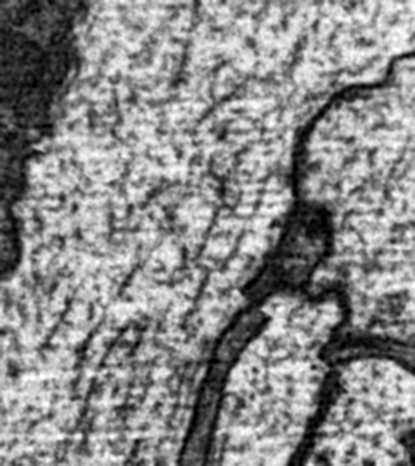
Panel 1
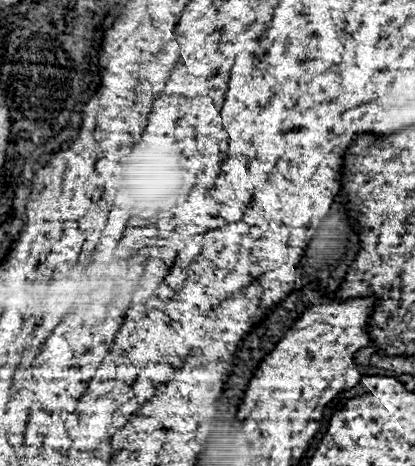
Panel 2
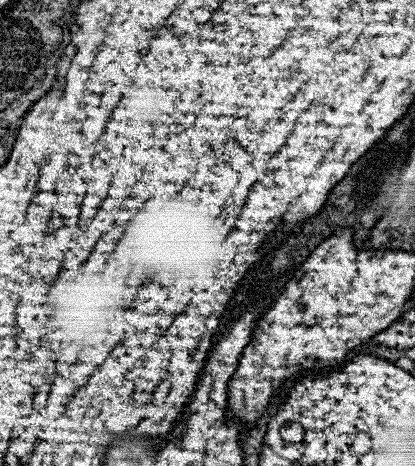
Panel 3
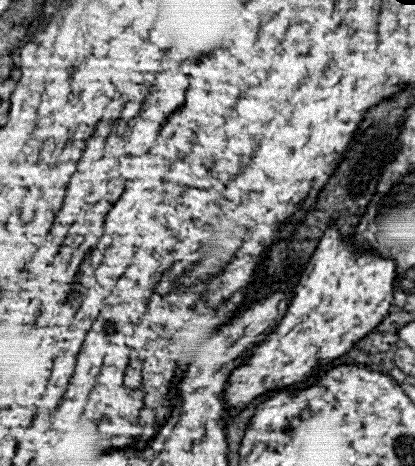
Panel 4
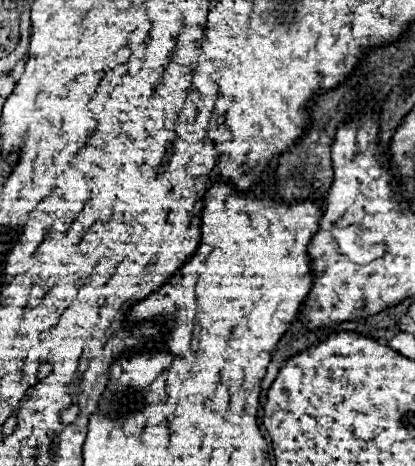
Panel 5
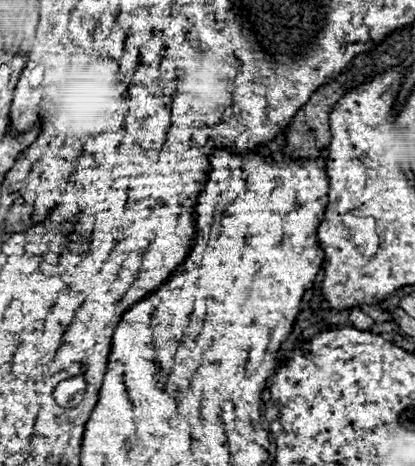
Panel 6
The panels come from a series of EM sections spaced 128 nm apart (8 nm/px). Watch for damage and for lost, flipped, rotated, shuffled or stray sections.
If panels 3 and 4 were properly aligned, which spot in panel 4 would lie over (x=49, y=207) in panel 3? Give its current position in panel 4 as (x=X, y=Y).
(x=17, y=247)

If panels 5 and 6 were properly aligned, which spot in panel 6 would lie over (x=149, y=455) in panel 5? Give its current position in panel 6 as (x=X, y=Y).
(x=148, y=455)

